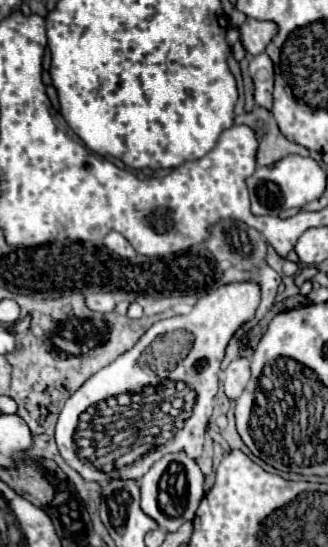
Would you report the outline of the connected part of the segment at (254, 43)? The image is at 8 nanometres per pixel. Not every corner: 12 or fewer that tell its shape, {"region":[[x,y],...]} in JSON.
{"region":[[246,18],[240,36],[248,54],[260,54],[278,34],[276,22]]}

